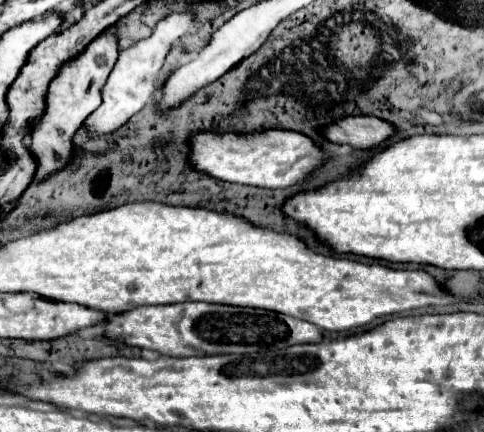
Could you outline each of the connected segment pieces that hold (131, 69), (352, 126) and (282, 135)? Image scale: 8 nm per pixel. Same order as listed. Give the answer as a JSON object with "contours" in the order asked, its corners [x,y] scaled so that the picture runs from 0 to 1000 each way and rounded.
{"contours":[[[[384,23],[384,28],[351,28],[322,56],[310,88],[289,93],[277,106],[252,116],[248,130],[244,130],[244,144],[236,148],[236,157],[231,157],[231,167],[223,176],[223,190],[211,204],[211,241],[207,241],[202,255],[194,255],[182,269],[182,278],[174,282],[178,296],[190,310],[223,310],[223,306],[236,306],[240,296],[248,296],[252,287],[260,287],[269,269],[289,259],[306,241],[306,231],[314,227],[314,218],[322,208],[318,204],[318,176],[331,167],[355,97],[372,93],[380,79],[397,74],[401,60],[405,60],[401,28],[393,28],[393,23]]],[[[719,269],[674,292],[665,301],[665,315],[690,333],[723,333],[727,343],[756,347],[802,324],[810,306],[810,287],[773,269]]],[[[562,296],[533,315],[483,315],[483,306],[409,306],[393,324],[388,380],[438,412],[517,426],[537,435],[595,435],[628,421],[632,407],[665,380],[669,352],[628,310]]]]}

